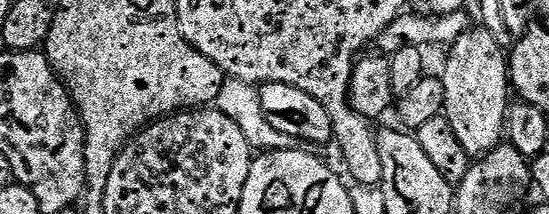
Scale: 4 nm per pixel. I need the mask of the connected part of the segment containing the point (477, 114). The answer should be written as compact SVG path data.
M481 25L473 26L464 33L458 41L447 48L448 60L444 63L444 88L446 101L444 102L444 115L454 129L454 137L462 145L462 149L470 157L483 157L501 146L506 135L506 120L510 106L508 91L510 92L510 59L505 48L500 47L498 41Z

